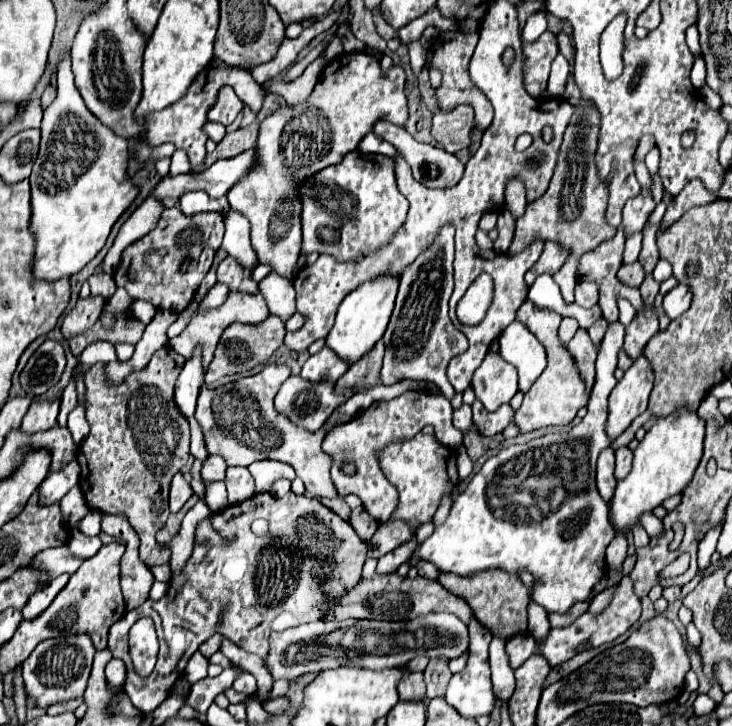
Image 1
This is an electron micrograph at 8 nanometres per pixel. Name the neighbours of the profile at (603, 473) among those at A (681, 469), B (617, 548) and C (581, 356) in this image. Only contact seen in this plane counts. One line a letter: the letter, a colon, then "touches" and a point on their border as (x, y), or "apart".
A: touches (614, 492)
B: apart
C: apart

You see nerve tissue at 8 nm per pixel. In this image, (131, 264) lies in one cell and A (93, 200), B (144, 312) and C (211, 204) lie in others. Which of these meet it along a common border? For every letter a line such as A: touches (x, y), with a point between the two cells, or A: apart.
A: apart
B: touches (148, 301)
C: touches (189, 215)

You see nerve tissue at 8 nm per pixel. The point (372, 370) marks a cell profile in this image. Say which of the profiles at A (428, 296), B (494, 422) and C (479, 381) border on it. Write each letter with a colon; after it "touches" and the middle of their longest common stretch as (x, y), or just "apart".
A: touches (382, 361)
B: apart
C: apart

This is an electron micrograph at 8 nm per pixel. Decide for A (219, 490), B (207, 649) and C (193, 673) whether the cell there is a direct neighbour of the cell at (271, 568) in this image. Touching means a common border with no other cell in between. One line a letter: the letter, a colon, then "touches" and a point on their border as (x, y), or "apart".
A: touches (221, 509)
B: touches (209, 638)
C: touches (187, 662)

